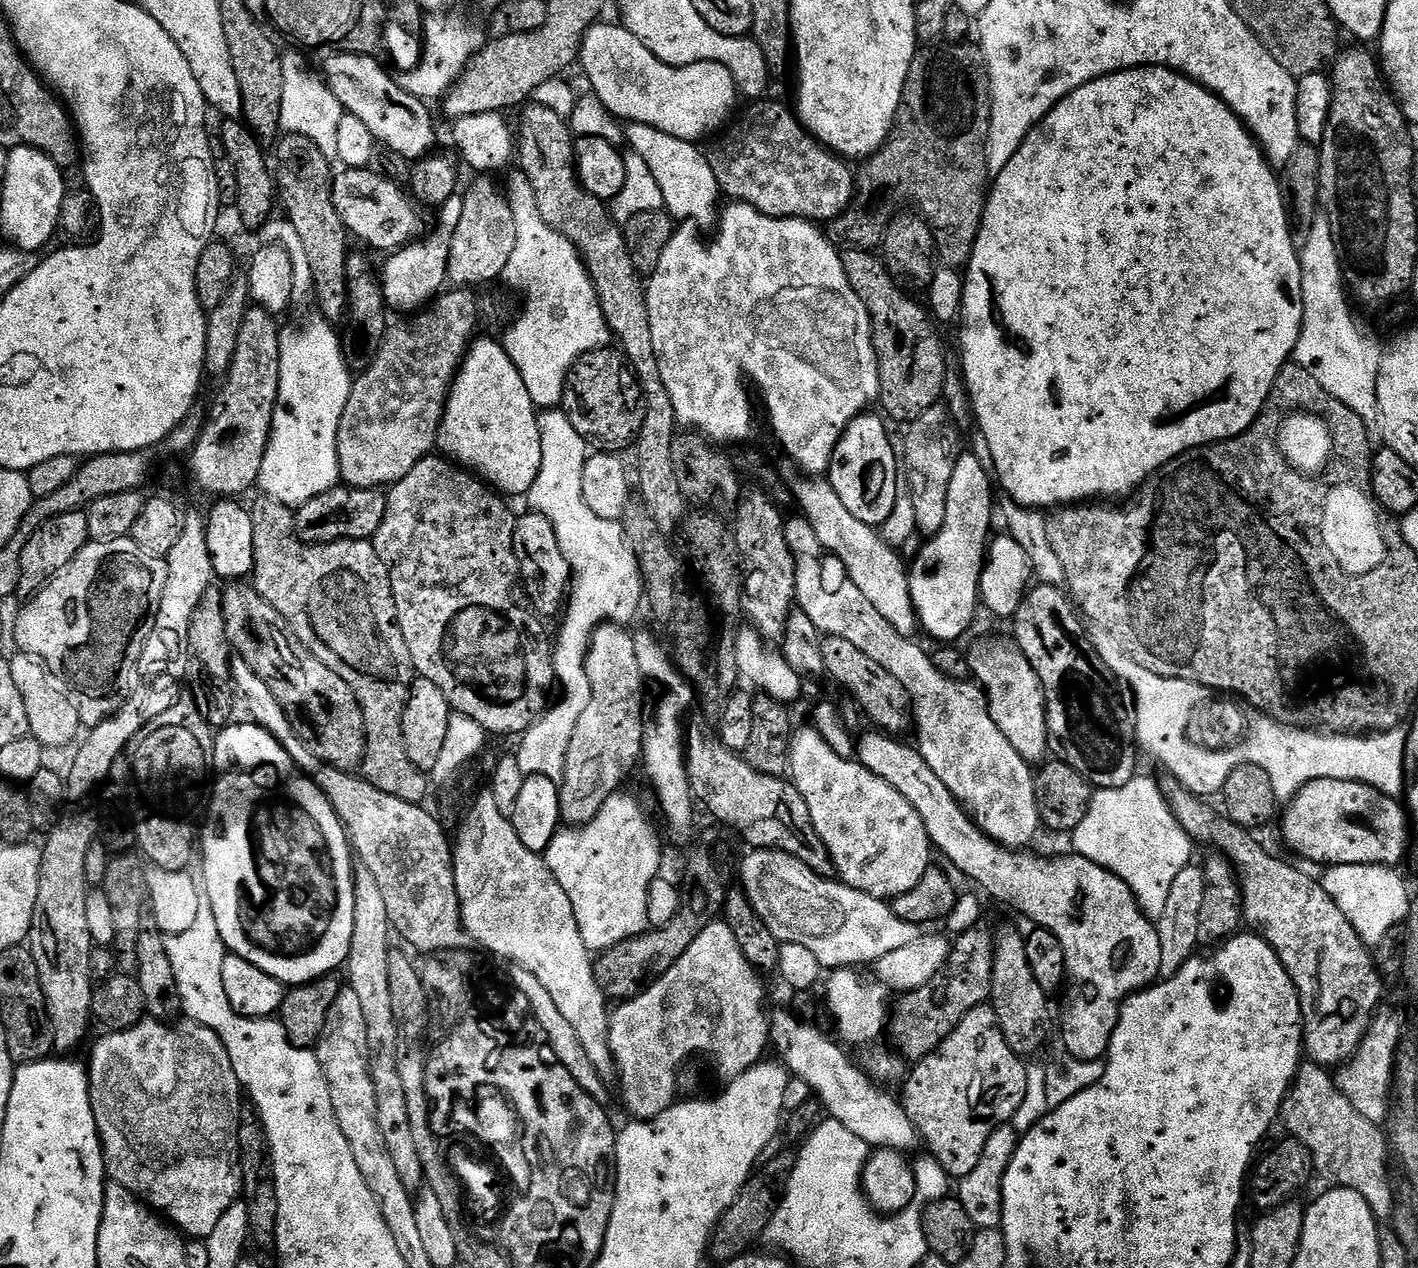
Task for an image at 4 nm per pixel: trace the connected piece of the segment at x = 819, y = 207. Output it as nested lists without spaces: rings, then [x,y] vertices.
[[[769,98],[752,102],[744,113],[741,111],[736,119],[727,125],[711,141],[712,149],[706,155],[714,178],[718,178],[721,193],[729,201],[737,204],[749,204],[767,216],[774,218],[798,218],[813,222],[831,222],[852,207],[852,197],[856,195],[856,176],[848,167],[849,161],[837,158],[827,148],[816,143],[804,130],[804,125],[784,104],[775,104]]]

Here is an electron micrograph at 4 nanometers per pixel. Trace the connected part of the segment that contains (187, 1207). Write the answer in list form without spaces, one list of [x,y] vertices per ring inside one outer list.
[[[145,1018],[133,1028],[104,1034],[104,1037],[92,1048],[92,1061],[87,1061],[86,1064],[88,1089],[94,1110],[94,1122],[100,1135],[100,1144],[104,1147],[104,1171],[107,1179],[118,1186],[126,1186],[126,1190],[130,1190],[133,1196],[139,1198],[145,1205],[151,1206],[157,1213],[167,1217],[185,1237],[207,1238],[214,1230],[214,1226],[218,1226],[218,1218],[226,1214],[230,1205],[237,1203],[242,1192],[239,1170],[240,1147],[238,1146],[238,1130],[242,1123],[242,1103],[240,1104],[242,1089],[234,1074],[230,1054],[226,1054],[226,1046],[222,1046],[218,1034],[201,1024],[180,1023]]]

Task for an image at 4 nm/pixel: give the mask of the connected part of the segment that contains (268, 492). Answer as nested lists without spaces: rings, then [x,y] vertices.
[[[313,315],[313,320],[300,324],[297,328],[280,329],[280,389],[278,402],[272,415],[272,433],[268,439],[268,449],[262,458],[262,470],[258,481],[259,491],[265,496],[282,502],[290,509],[301,508],[310,498],[324,496],[326,490],[341,483],[338,466],[338,426],[342,422],[342,410],[350,398],[354,379],[344,359],[344,345],[339,331],[323,316]]]

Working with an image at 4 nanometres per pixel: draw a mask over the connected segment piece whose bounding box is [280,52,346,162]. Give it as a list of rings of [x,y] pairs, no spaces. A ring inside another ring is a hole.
[[[292,52],[283,57],[284,81],[282,82],[282,98],[284,110],[280,114],[280,127],[285,133],[302,134],[302,138],[310,138],[322,154],[326,154],[329,162],[336,160],[338,154],[338,122],[346,115],[344,108],[334,98],[330,86],[325,84],[319,75],[304,69],[304,60],[298,53]]]

